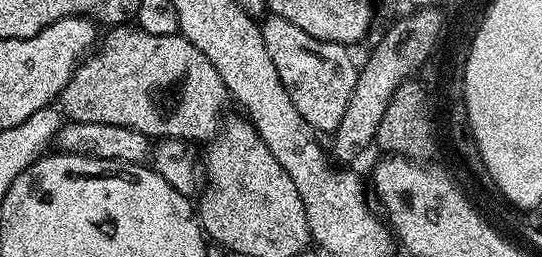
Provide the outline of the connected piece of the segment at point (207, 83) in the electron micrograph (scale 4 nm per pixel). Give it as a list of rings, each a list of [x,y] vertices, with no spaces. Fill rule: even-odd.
[[[118,24],[107,29],[100,45],[81,64],[74,69],[74,75],[68,80],[60,95],[60,109],[69,121],[91,122],[92,124],[120,124],[124,128],[132,128],[141,134],[150,135],[151,139],[180,138],[187,144],[205,143],[214,137],[223,125],[222,109],[228,102],[226,85],[220,80],[220,72],[212,68],[212,60],[200,52],[181,34],[168,36],[152,36],[152,32],[144,32],[136,24]],[[186,78],[178,99],[171,110],[166,110],[162,102],[158,102],[157,94],[169,86],[178,86]]]

